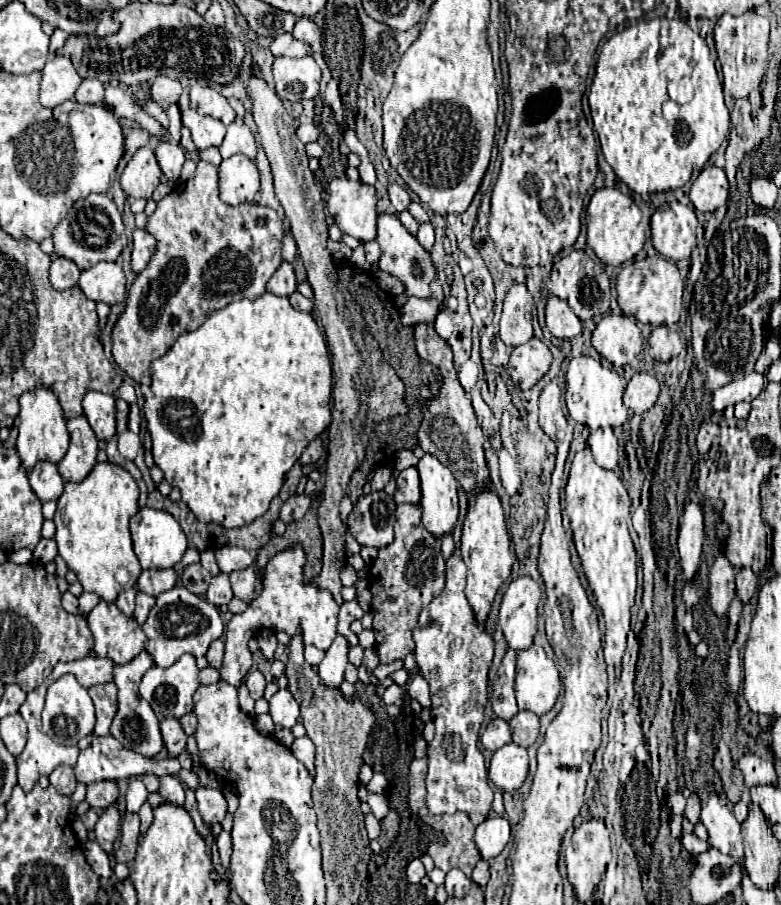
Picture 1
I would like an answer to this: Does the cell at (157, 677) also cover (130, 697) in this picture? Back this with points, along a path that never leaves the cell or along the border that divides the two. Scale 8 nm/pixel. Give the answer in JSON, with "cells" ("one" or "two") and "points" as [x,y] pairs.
{"cells":"two","points":[[154,664],[144,674],[139,685],[139,691],[140,696],[150,704],[160,720]]}

